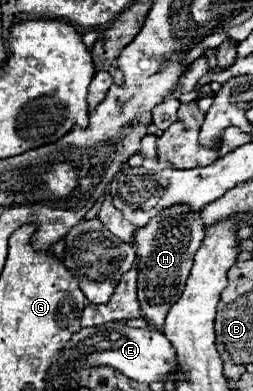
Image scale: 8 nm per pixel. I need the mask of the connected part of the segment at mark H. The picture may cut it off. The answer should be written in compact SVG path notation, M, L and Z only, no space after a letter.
M184 206L168 208L168 212L160 212L160 216L154 216L144 228L136 230L134 246L138 252L138 300L142 316L156 330L164 326L168 308L176 304L180 292L184 290L188 272L192 268L192 256L200 248L204 232L206 228L200 224L200 210L192 212Z

